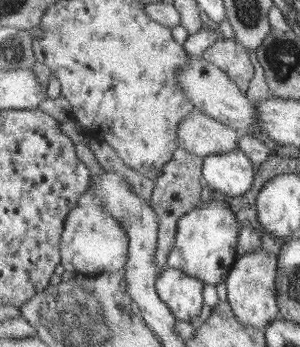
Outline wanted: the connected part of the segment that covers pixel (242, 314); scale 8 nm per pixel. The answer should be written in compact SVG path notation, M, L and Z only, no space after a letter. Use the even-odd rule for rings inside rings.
M258 249L237 259L226 279L227 302L239 321L264 329L274 320L281 318L277 291L278 255L266 249Z

